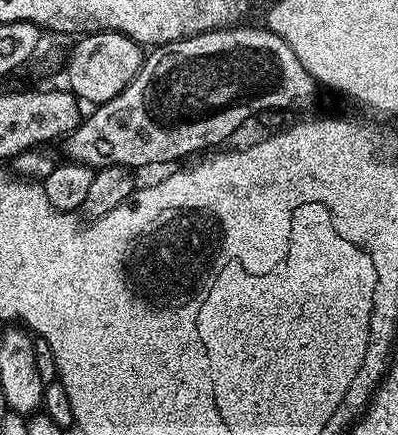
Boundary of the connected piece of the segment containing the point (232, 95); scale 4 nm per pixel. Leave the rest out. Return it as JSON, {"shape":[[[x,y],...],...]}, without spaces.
{"shape":[[[236,24],[226,28],[217,30],[206,30],[200,34],[194,34],[188,38],[182,38],[176,42],[170,42],[164,46],[154,47],[144,57],[143,67],[137,72],[137,76],[128,84],[121,93],[113,96],[113,100],[98,103],[94,107],[95,110],[91,115],[84,117],[77,129],[68,134],[62,143],[63,150],[68,159],[73,162],[84,162],[86,166],[98,168],[101,166],[129,166],[138,168],[138,166],[159,166],[162,162],[175,162],[178,158],[187,158],[190,154],[202,155],[204,152],[214,151],[216,148],[222,147],[226,138],[231,138],[243,125],[246,124],[247,118],[254,119],[263,110],[282,110],[290,112],[290,110],[303,110],[306,106],[311,106],[315,102],[315,90],[317,91],[317,83],[315,78],[309,72],[305,72],[305,64],[301,64],[301,60],[297,60],[297,52],[293,52],[293,48],[289,48],[289,44],[282,38],[280,34],[273,31],[255,26],[247,26],[248,24]]]}

